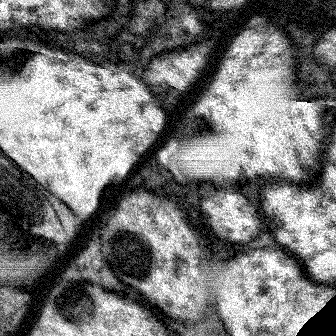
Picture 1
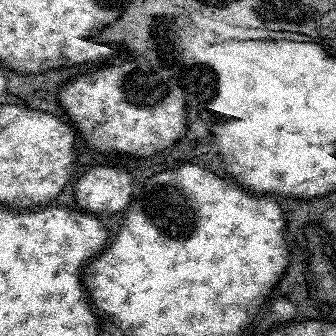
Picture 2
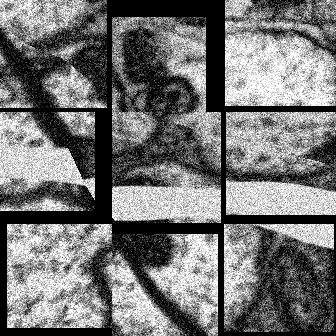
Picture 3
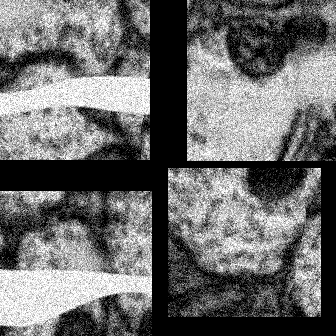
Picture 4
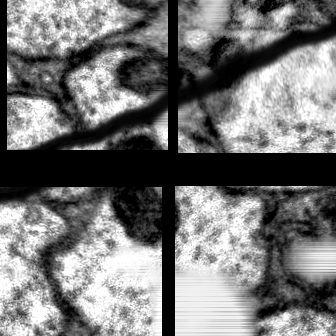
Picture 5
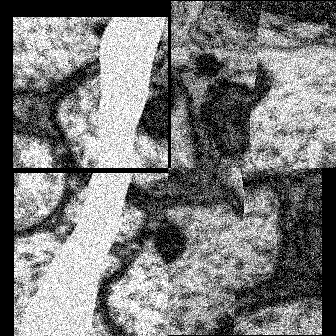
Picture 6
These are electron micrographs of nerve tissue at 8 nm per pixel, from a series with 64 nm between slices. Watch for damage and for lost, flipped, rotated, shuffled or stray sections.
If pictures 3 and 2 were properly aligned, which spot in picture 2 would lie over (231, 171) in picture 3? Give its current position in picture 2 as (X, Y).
(245, 188)

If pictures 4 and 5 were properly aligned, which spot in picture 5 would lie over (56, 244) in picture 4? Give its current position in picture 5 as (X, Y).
(94, 97)

